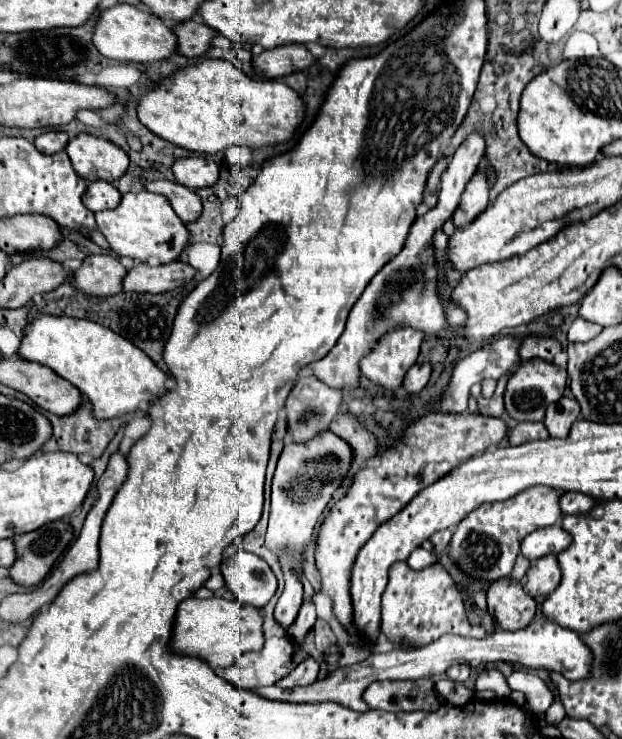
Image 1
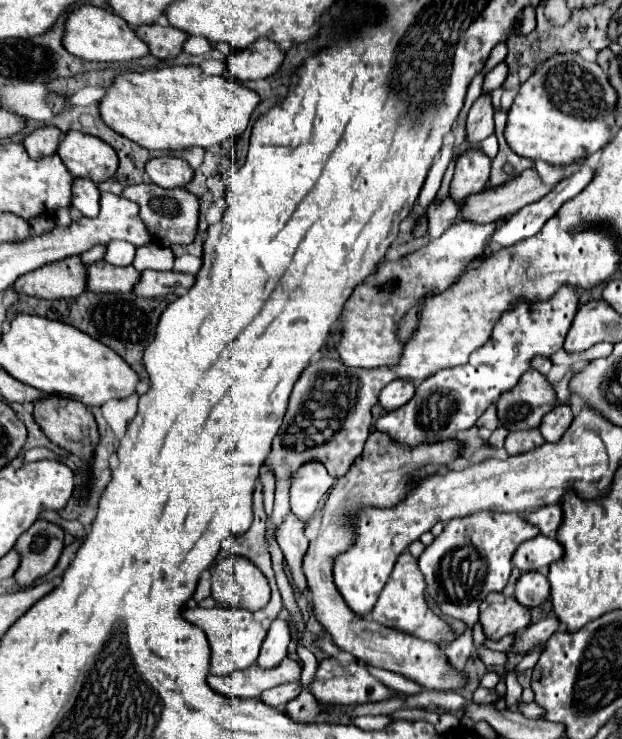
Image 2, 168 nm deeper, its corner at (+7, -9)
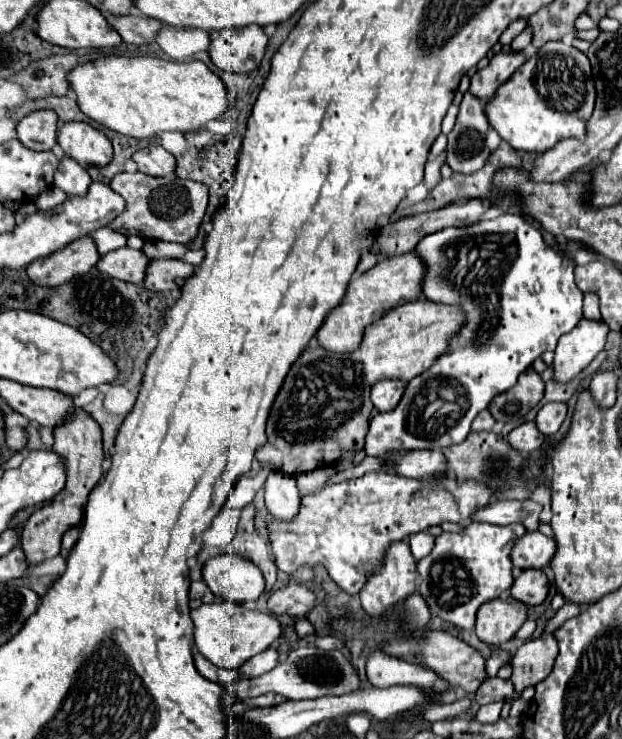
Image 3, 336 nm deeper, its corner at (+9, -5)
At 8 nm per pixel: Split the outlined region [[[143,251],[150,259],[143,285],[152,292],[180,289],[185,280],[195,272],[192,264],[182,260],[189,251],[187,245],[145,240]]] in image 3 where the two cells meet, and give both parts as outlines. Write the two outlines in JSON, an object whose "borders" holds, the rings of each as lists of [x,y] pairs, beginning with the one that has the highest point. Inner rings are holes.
{"borders":[[[[145,240],[143,246],[144,254],[150,261],[159,258],[182,259],[189,251],[187,245],[163,242],[160,240]]],[[[159,258],[150,261],[143,282],[145,288],[162,293],[180,289],[188,277],[195,272],[195,267],[185,260],[177,258]]]]}

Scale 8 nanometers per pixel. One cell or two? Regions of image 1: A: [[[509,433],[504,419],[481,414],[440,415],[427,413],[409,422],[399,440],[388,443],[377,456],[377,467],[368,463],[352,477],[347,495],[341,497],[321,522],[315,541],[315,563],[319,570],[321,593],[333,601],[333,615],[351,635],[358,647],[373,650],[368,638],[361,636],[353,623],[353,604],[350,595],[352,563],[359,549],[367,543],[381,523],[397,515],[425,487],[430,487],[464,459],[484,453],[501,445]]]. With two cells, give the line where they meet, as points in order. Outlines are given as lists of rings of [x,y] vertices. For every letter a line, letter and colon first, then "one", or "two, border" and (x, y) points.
A: one

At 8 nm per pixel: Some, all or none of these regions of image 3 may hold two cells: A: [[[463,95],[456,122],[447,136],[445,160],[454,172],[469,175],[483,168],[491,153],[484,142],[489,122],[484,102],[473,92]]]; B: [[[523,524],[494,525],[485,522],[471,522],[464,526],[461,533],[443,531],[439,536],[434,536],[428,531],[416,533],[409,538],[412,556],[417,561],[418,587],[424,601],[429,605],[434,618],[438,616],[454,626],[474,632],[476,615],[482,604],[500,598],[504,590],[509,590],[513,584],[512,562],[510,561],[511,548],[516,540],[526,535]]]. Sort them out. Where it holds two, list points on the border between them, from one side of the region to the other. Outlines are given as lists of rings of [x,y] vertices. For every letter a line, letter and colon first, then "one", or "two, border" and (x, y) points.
A: one
B: two, border (436, 537), (433, 548), (417, 561)

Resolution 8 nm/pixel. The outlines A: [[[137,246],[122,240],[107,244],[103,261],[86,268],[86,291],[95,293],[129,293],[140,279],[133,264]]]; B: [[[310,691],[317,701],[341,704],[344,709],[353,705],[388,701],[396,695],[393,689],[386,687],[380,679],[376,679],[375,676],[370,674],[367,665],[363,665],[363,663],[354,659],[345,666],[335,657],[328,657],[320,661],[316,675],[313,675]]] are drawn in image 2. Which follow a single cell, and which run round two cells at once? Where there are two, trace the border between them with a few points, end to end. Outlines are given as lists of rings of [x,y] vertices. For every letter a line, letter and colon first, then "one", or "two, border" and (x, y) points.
A: two, border (102, 261), (111, 262), (118, 266), (130, 265)
B: one

